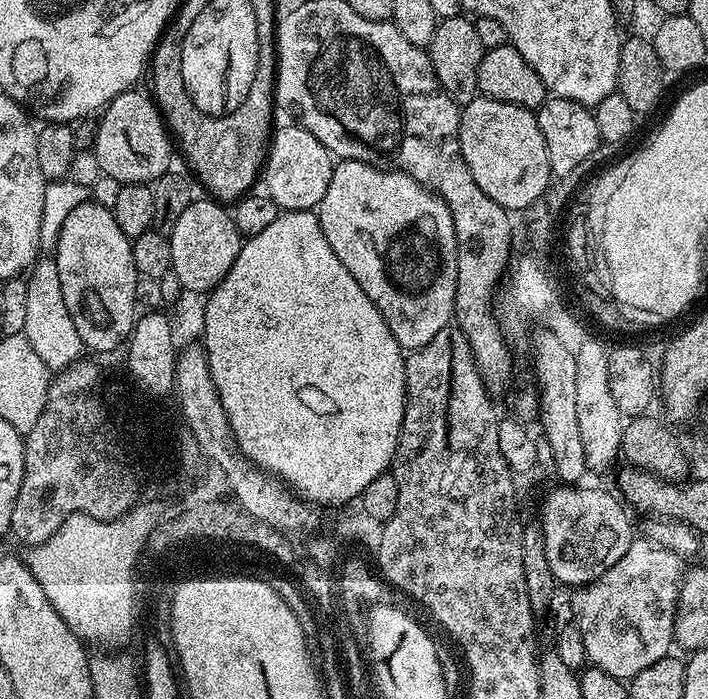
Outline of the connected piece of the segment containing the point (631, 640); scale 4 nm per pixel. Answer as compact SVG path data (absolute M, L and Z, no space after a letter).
M634 538L626 550L626 554L622 558L618 558L618 562L614 562L614 566L610 566L610 570L606 570L606 574L602 574L592 584L583 585L572 596L572 612L576 615L574 627L580 633L584 649L588 655L588 660L591 661L595 667L602 669L606 674L610 674L615 680L621 682L631 681L633 676L642 674L642 670L646 670L646 666L654 666L654 662L661 660L663 656L669 655L674 648L674 626L676 625L676 597L682 579L682 560L676 556L671 550L668 550L647 538Z

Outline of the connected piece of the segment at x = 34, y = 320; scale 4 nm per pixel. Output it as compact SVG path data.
M39 259L29 275L31 276L26 282L26 322L22 334L51 371L63 371L81 357L84 347L62 298L55 259Z

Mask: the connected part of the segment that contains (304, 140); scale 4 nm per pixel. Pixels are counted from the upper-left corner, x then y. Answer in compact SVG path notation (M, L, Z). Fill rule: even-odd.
M289 123L289 128L275 129L270 140L270 147L266 152L266 163L262 169L262 184L266 187L267 196L275 202L285 213L306 212L315 209L322 202L326 194L326 186L330 186L332 169L334 167L334 157L331 152L314 138L314 134L307 132L299 123Z

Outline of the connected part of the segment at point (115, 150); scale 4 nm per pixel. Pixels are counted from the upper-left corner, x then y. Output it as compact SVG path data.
M137 90L118 94L99 113L96 125L96 140L91 151L96 152L96 164L109 176L121 184L147 184L159 176L169 175L174 144L164 123L160 109L151 95L144 96Z

